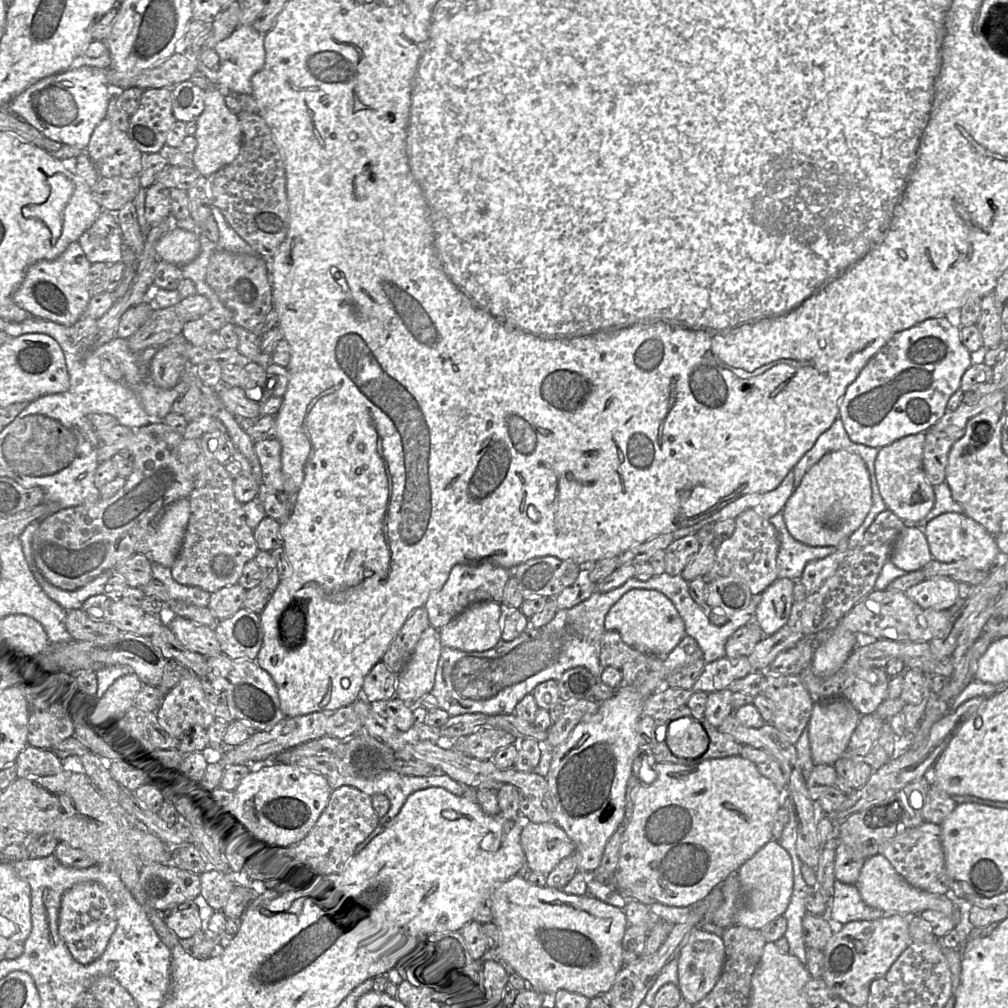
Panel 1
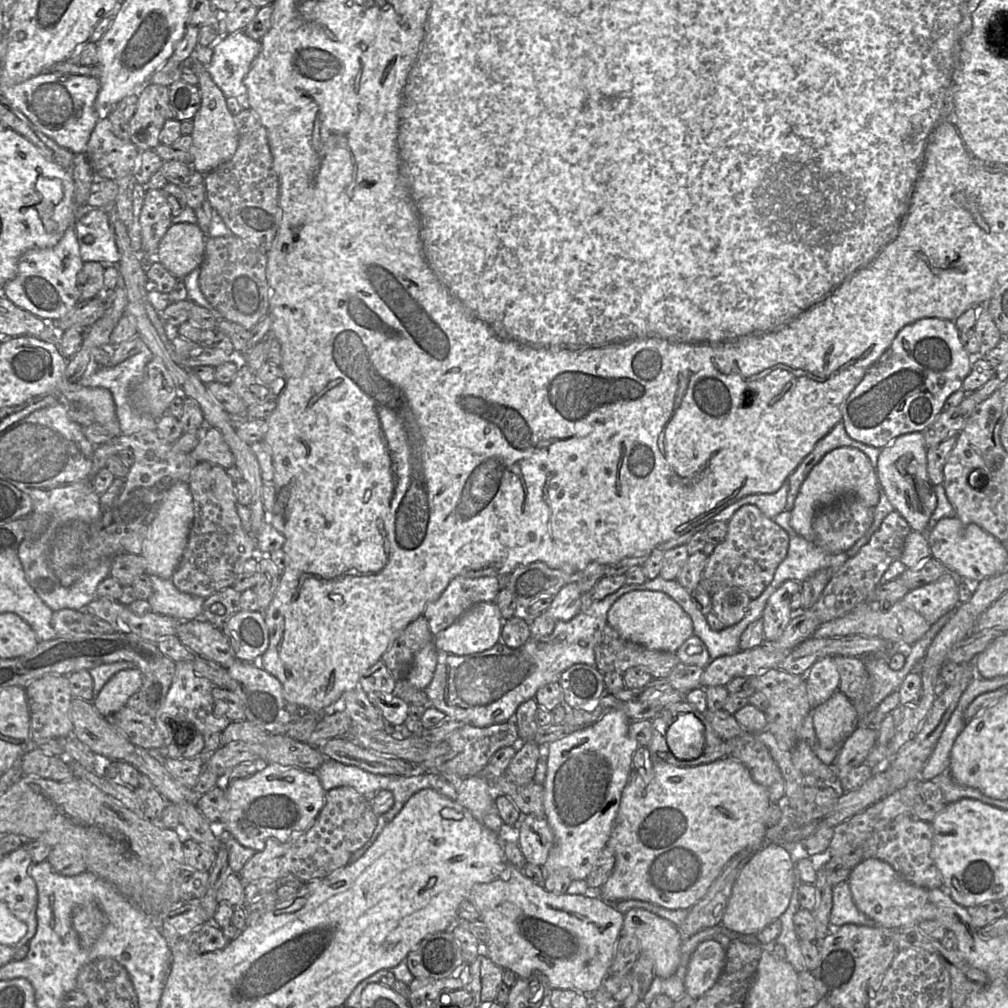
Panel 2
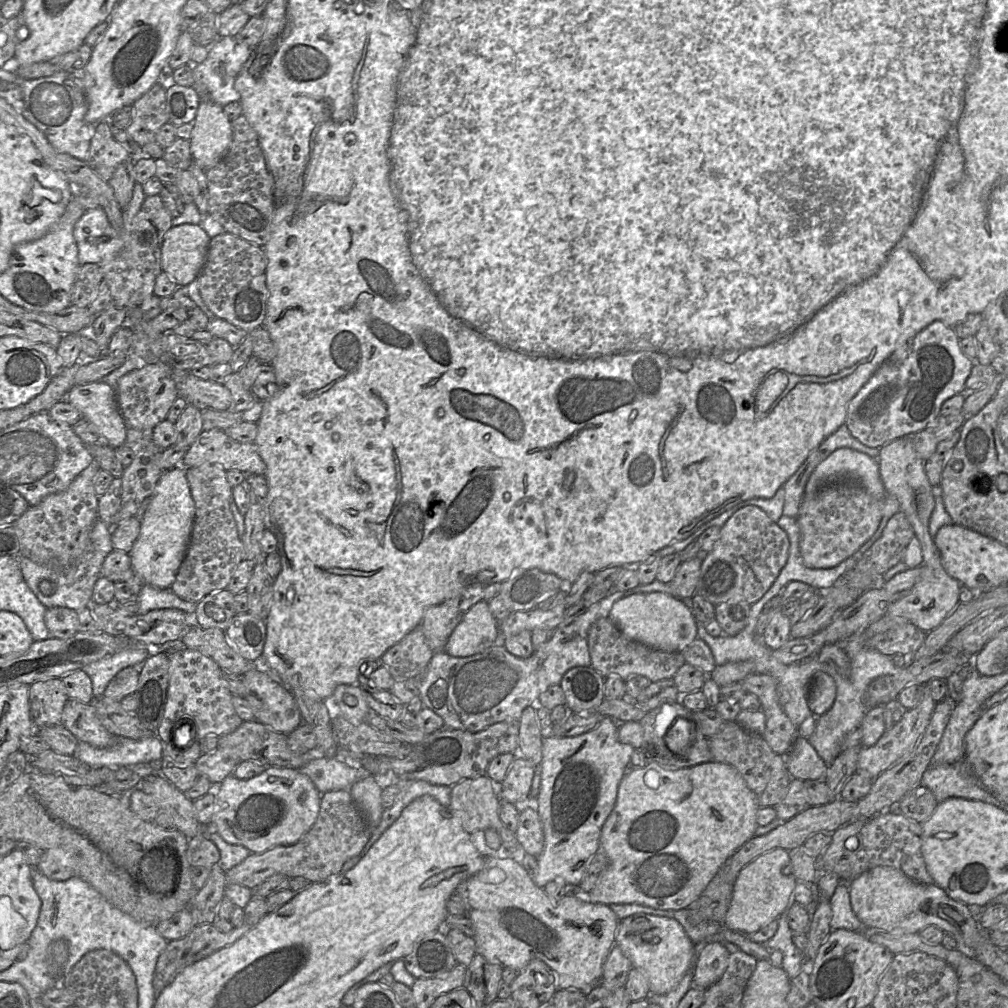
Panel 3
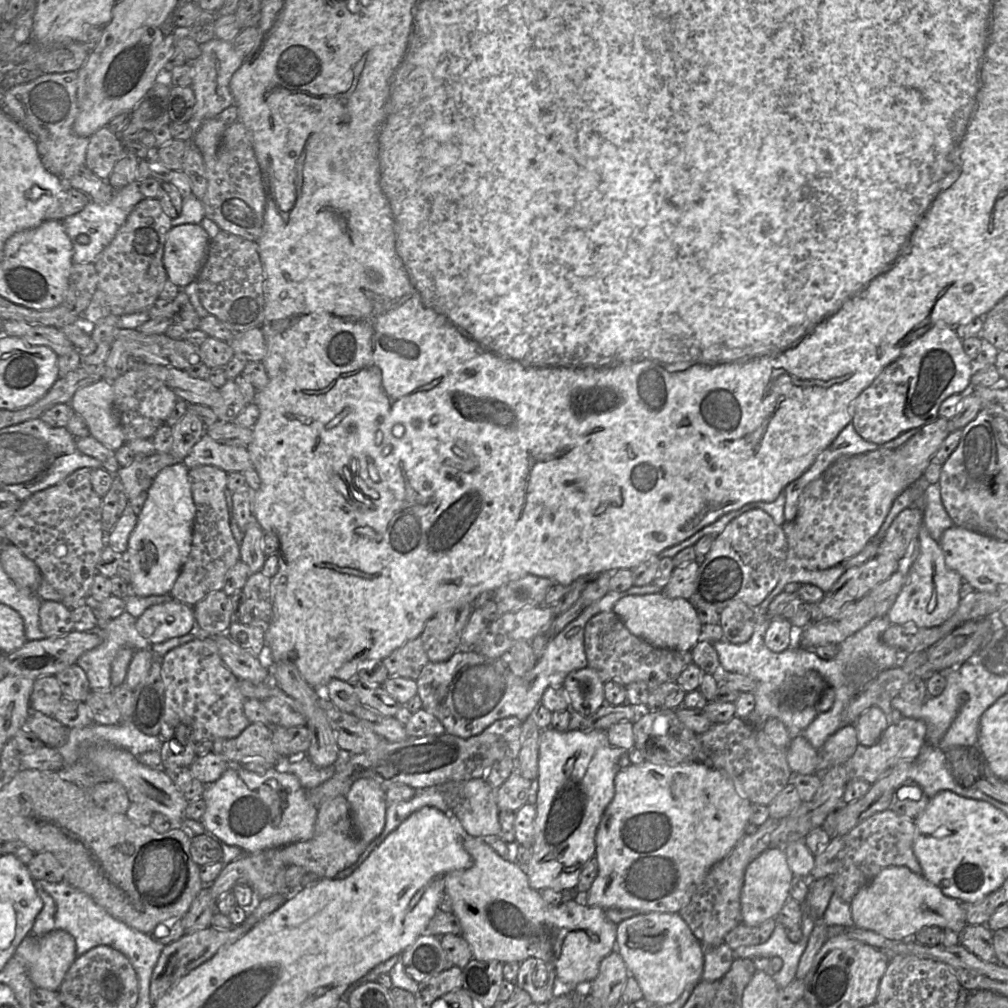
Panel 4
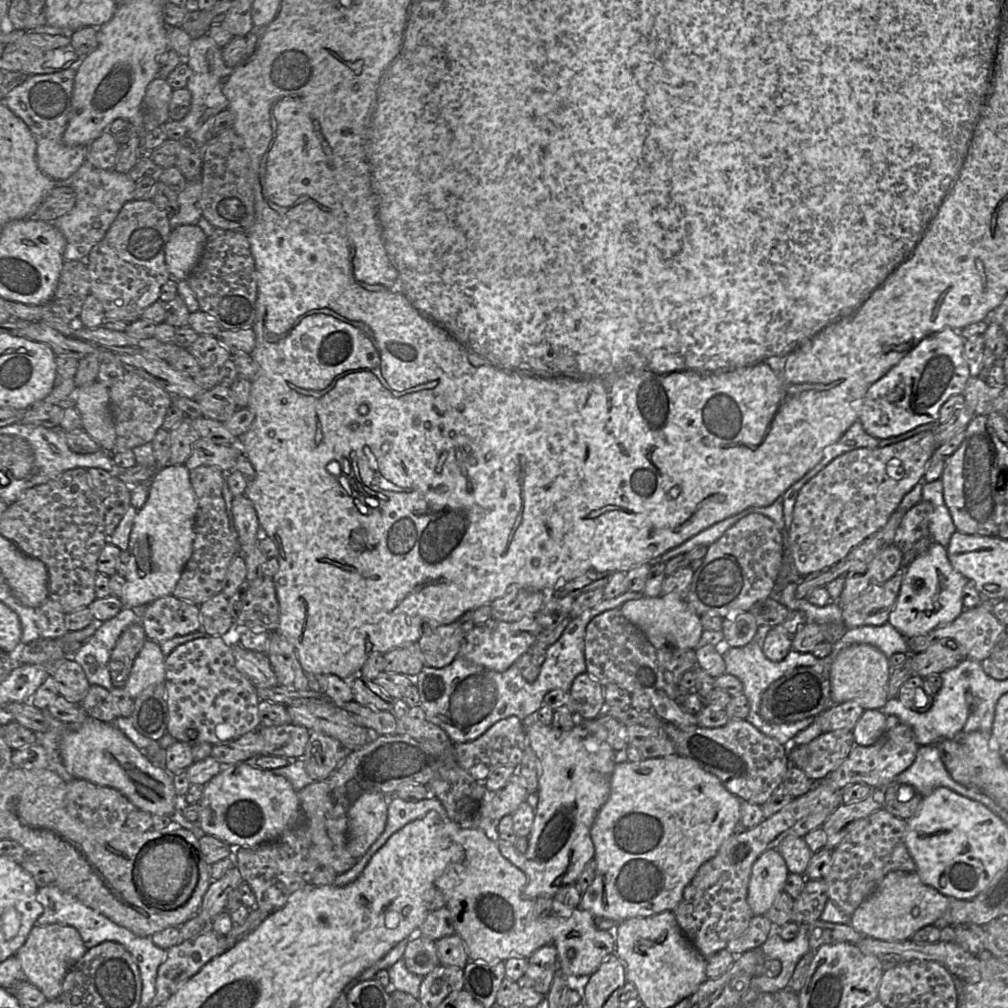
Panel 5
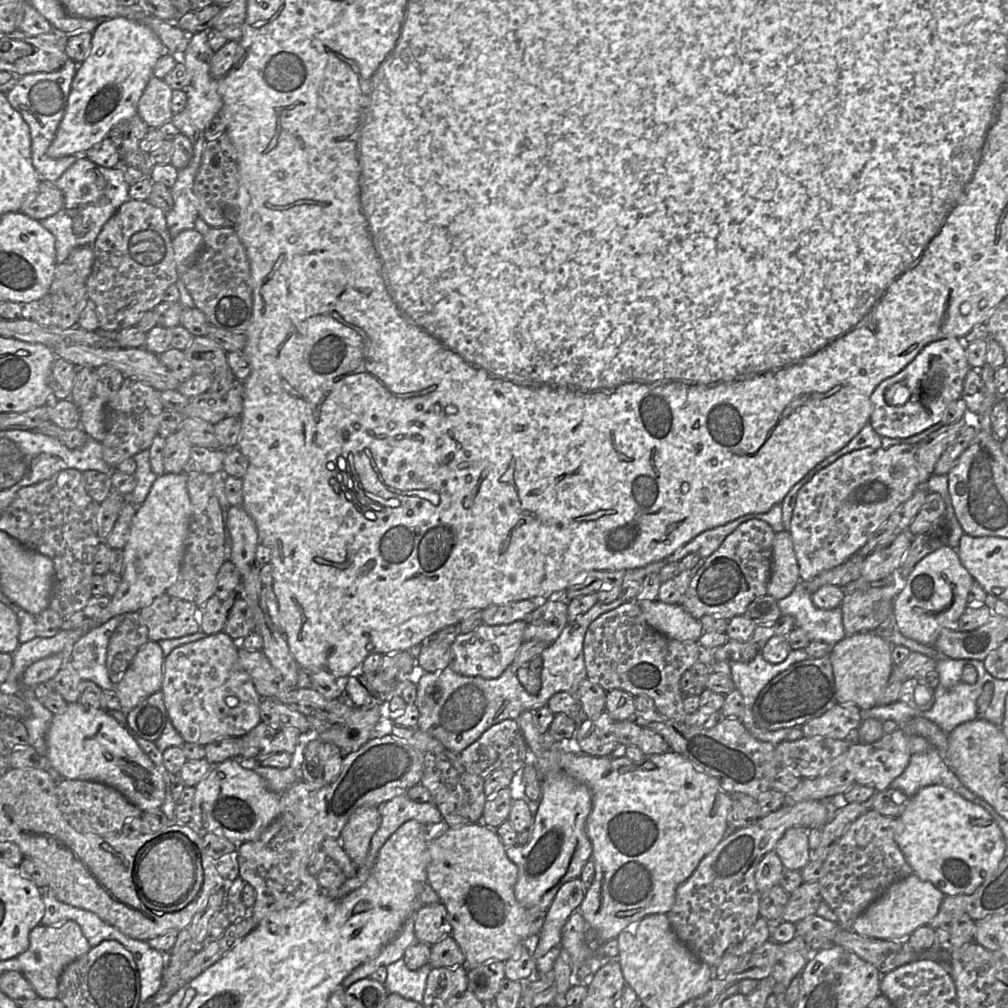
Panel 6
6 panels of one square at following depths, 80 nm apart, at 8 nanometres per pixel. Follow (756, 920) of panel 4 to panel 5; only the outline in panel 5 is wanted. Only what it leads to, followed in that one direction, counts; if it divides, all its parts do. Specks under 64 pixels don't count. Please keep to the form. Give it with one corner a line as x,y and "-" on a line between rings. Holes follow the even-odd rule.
777,849
763,852
753,863
747,902
754,916
764,915
770,909
778,894
784,891
789,873

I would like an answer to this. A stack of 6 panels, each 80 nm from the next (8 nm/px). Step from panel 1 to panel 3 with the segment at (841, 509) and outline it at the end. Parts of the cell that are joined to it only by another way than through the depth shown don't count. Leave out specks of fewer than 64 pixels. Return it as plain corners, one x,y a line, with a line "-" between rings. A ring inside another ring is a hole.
850,448
835,450
817,465
807,481
805,495
814,495
823,486
843,478
858,482
877,500
888,496
880,478
878,460

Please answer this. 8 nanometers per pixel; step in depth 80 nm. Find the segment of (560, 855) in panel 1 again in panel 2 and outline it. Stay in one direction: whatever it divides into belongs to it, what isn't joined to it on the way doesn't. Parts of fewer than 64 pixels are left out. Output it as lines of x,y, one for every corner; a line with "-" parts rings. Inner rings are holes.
522,815
519,824
519,846
528,863
543,866
554,845
554,834
546,818

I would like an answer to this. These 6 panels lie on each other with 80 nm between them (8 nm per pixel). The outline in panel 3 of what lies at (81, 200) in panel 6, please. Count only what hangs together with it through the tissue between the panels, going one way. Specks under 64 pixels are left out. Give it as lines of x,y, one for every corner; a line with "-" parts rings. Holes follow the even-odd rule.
137,182
133,188
132,198
122,211
123,226
120,230
115,230
109,220
105,211
101,207
86,210
78,219
74,226
73,235
78,247
78,261
79,264
96,263
100,266
112,260
122,248
130,241
130,222
138,213
146,195
143,191
142,185

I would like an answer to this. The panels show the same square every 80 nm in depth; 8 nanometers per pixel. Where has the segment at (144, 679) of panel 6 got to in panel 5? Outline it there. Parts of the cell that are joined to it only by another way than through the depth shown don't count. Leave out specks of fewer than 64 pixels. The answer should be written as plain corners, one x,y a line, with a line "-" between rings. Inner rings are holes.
147,639
136,656
126,684
123,686
133,700
147,687
164,683
164,663
165,656
160,645

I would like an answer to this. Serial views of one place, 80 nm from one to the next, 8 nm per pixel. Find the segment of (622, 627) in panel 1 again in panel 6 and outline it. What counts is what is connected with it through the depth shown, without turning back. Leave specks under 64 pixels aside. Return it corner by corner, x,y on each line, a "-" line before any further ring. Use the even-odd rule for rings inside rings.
658,600
636,601
647,623
656,631
681,642
697,642
704,632
699,620
679,604

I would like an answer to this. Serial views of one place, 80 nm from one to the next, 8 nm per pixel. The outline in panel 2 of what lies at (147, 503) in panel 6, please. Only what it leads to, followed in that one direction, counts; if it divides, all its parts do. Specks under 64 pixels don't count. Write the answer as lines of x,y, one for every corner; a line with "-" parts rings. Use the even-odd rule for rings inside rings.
182,481
174,483
160,501
142,543
141,556
145,561
145,573
162,579
172,578
186,547
193,516
193,500
189,484

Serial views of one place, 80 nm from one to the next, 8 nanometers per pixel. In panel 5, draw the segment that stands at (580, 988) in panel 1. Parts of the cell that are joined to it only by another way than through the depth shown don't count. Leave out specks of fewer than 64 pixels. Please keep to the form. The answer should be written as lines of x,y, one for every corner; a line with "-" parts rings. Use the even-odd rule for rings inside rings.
463,825
453,834
452,840
463,848
464,859
449,864
435,880
435,887
445,896
446,906
453,917
455,934
463,940
469,960
494,963
511,958
528,959
539,948
553,945
557,949
558,967
566,976
591,976
605,959
615,953
614,932
598,929
594,923
595,916
580,907
569,917
554,914
538,917
534,912
535,900
523,894
527,876
502,856
498,842
489,839
483,830

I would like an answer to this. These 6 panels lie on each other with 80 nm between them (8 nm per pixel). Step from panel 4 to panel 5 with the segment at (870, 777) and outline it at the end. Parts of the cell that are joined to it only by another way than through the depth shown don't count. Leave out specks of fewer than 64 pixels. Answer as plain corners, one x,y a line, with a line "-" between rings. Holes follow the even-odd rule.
899,723
886,730
873,745
855,744
848,757
821,781
837,790
843,790
855,783
866,784
871,788
887,787
900,773
912,765
918,749
919,745
911,727

